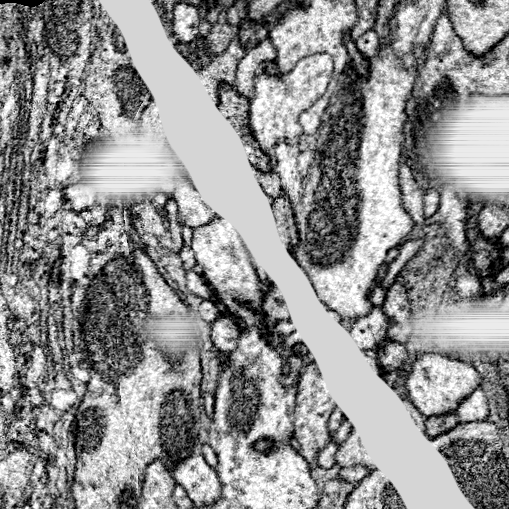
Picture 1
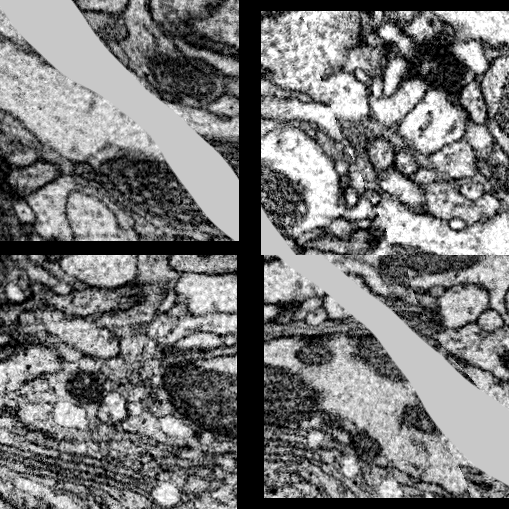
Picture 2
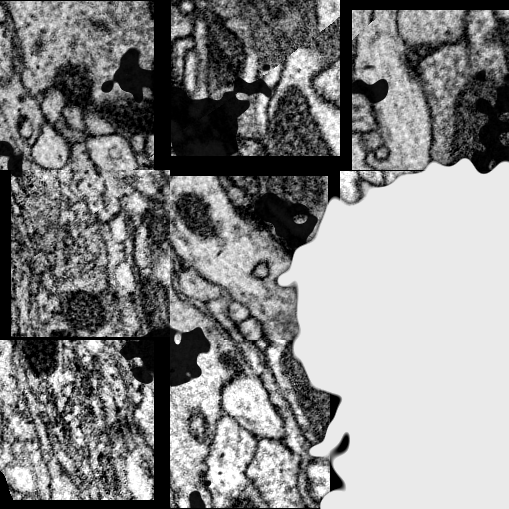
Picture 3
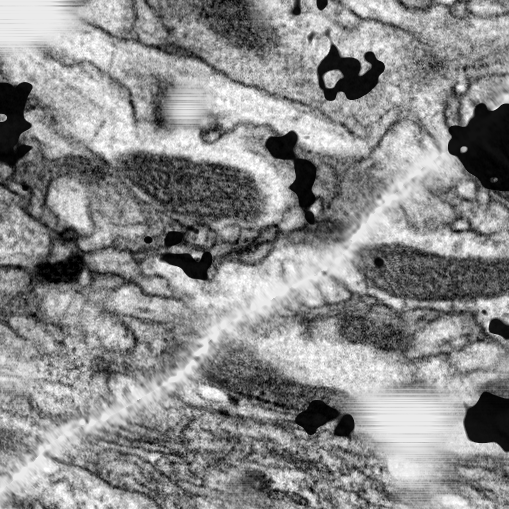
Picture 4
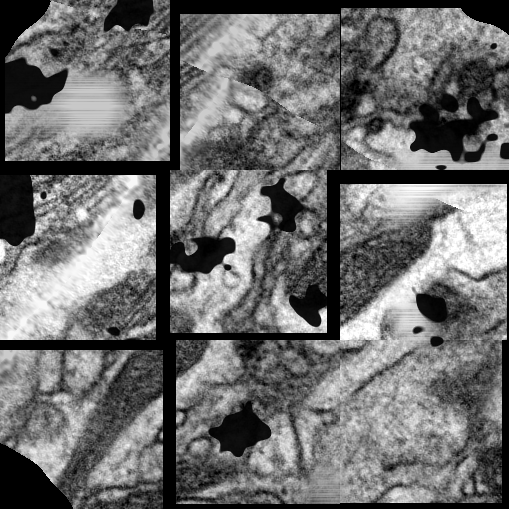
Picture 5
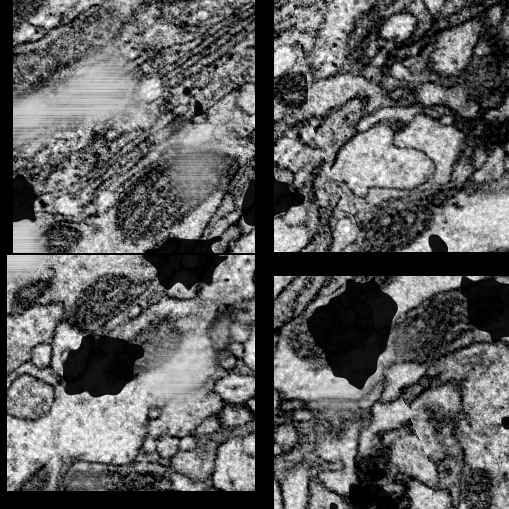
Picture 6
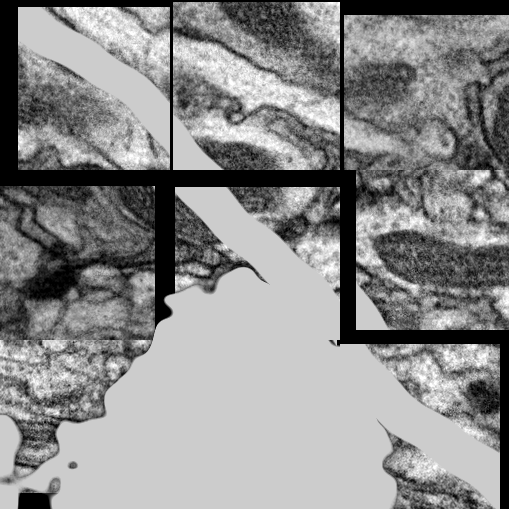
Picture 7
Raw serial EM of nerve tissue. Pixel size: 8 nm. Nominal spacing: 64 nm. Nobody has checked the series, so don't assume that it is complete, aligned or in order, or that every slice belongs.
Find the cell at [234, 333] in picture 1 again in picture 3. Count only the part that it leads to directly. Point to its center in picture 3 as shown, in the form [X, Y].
[249, 329]

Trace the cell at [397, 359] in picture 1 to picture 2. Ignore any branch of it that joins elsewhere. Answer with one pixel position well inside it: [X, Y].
[405, 161]

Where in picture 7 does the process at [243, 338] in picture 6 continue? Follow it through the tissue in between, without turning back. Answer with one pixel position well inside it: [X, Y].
[318, 213]

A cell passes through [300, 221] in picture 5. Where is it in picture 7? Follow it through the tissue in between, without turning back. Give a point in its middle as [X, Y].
[210, 257]

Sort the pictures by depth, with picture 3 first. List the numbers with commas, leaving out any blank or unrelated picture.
3, 7, 4, 5, 2, 6, 1

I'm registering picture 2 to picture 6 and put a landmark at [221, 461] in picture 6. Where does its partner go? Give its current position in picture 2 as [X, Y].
[450, 138]

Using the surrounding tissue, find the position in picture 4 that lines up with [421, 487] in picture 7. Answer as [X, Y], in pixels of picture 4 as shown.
[453, 460]

